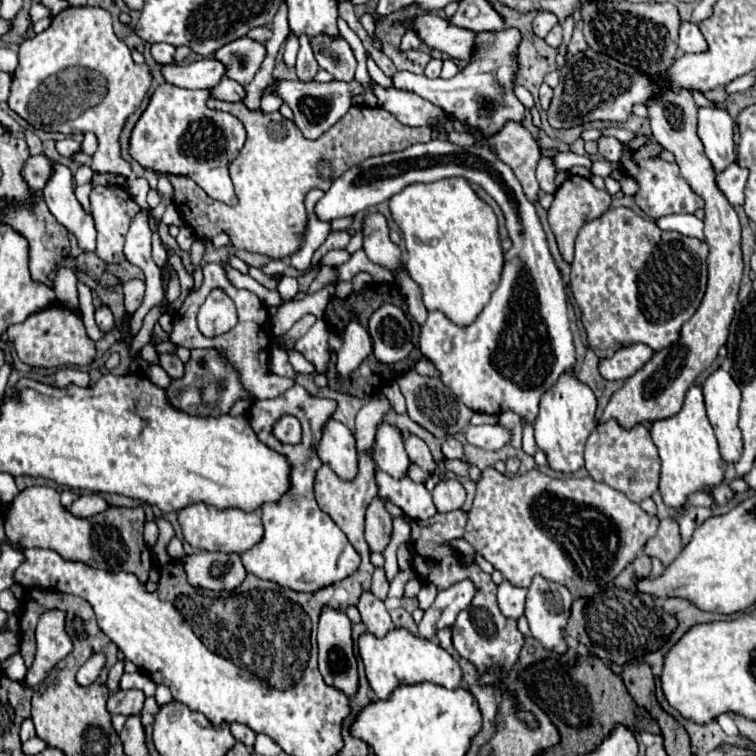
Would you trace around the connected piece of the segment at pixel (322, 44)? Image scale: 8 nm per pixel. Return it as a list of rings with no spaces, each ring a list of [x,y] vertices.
[[[315,36],[311,40],[311,46],[315,52],[315,60],[323,70],[333,74],[337,80],[353,80],[357,60],[343,38],[325,40],[325,36]]]

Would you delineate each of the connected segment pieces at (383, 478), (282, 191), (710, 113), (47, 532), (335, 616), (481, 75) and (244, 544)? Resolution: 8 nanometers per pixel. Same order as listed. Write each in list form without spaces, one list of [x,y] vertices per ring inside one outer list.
[[[375,470],[375,484],[379,488],[379,496],[391,500],[413,520],[427,520],[437,514],[431,494],[423,484],[413,482],[411,478],[395,480],[383,470]]]
[[[213,96],[207,100],[207,106],[231,112],[245,124],[247,142],[229,166],[239,202],[235,206],[221,204],[211,200],[187,176],[165,174],[175,190],[173,202],[199,240],[211,240],[219,232],[227,232],[237,250],[259,252],[275,260],[287,258],[299,250],[307,226],[303,200],[311,188],[327,190],[333,180],[353,164],[359,164],[369,156],[401,152],[413,144],[429,142],[433,136],[431,128],[405,126],[391,112],[369,108],[365,104],[349,108],[349,112],[317,140],[305,138],[295,122],[283,118],[281,112],[265,114],[261,110],[249,110],[243,102],[223,102]]]
[[[711,102],[709,106],[699,106],[697,114],[699,114],[697,134],[703,142],[705,154],[711,160],[713,168],[721,170],[735,162],[733,118],[727,114],[727,110]]]
[[[31,486],[21,490],[9,510],[5,512],[5,534],[11,542],[19,542],[27,548],[51,548],[65,560],[79,560],[93,568],[105,570],[127,570],[147,582],[153,568],[151,550],[143,542],[143,508],[117,508],[109,506],[101,512],[101,520],[77,518],[59,500],[59,492],[49,486]]]
[[[323,606],[317,628],[317,644],[319,644],[319,670],[323,680],[329,686],[341,688],[347,696],[357,692],[357,660],[353,656],[353,640],[351,640],[351,620],[345,612],[335,610],[331,606]]]
[[[503,28],[497,32],[475,32],[473,52],[465,68],[457,72],[451,80],[443,78],[425,78],[413,72],[397,72],[393,76],[393,84],[401,90],[409,90],[419,94],[421,98],[441,106],[445,112],[453,114],[459,122],[479,132],[481,138],[491,138],[503,130],[507,122],[523,122],[527,108],[519,102],[513,92],[513,84],[519,72],[517,48],[521,44],[519,28]]]
[[[197,502],[189,504],[183,510],[179,510],[179,524],[183,530],[185,540],[199,550],[217,550],[217,552],[245,552],[253,544],[257,544],[263,536],[263,524],[261,516],[257,512],[245,512],[241,508],[227,508],[219,510],[211,504]]]

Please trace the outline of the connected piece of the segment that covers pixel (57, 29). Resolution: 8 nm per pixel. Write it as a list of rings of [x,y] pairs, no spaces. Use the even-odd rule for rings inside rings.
[[[89,6],[65,8],[45,32],[21,44],[19,56],[21,64],[13,74],[9,108],[45,132],[95,132],[99,148],[97,164],[91,168],[129,176],[131,164],[121,158],[119,134],[127,118],[141,106],[153,76],[145,62],[133,62],[127,44],[115,36],[109,12]]]

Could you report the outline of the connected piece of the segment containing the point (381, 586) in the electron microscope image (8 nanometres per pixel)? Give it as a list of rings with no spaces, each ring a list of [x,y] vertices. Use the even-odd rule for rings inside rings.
[[[375,568],[371,592],[373,592],[379,600],[385,600],[385,598],[387,598],[387,594],[389,594],[389,580],[385,578],[385,570],[383,570],[383,568]]]

